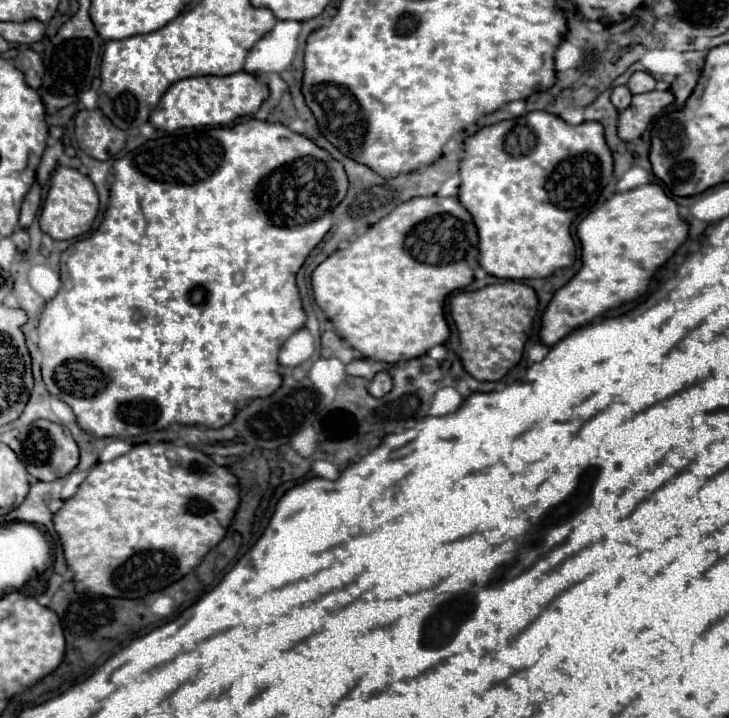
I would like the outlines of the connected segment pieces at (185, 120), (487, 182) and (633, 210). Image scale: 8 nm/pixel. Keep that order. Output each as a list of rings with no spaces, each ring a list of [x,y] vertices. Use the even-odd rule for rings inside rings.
[[[237,72],[221,78],[217,76],[187,78],[175,82],[165,92],[159,106],[151,112],[149,122],[165,132],[173,132],[179,128],[195,128],[195,126],[229,126],[241,116],[255,114],[259,106],[267,100],[267,96],[269,96],[267,84],[249,72]]]
[[[529,112],[525,116],[481,128],[477,134],[467,138],[459,174],[459,202],[471,210],[471,216],[479,226],[481,268],[491,276],[507,280],[547,278],[559,268],[573,266],[575,242],[571,238],[571,224],[579,212],[589,210],[589,206],[597,202],[603,188],[613,180],[613,154],[605,142],[605,130],[599,122],[571,126],[555,114]]]
[[[643,184],[627,192],[617,192],[611,200],[607,200],[601,208],[591,212],[579,226],[577,236],[581,240],[583,252],[583,268],[577,276],[555,292],[543,314],[541,326],[541,342],[547,346],[555,346],[561,338],[571,334],[575,328],[589,324],[597,316],[603,316],[607,310],[613,310],[621,304],[633,302],[649,290],[651,278],[657,270],[675,254],[675,250],[689,238],[689,224],[679,214],[679,204],[665,194],[659,184]]]

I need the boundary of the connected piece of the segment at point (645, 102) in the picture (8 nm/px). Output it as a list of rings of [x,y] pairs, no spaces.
[[[653,90],[647,94],[633,96],[631,106],[619,114],[619,124],[617,124],[619,136],[623,140],[639,138],[651,124],[653,116],[657,116],[665,106],[673,102],[675,102],[675,96],[671,90],[665,90],[665,92]]]

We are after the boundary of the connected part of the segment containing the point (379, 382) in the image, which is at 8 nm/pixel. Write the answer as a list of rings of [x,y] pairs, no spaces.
[[[379,372],[379,374],[371,380],[371,384],[369,384],[369,394],[371,394],[373,398],[383,398],[391,388],[393,388],[391,376],[389,376],[387,372]]]

